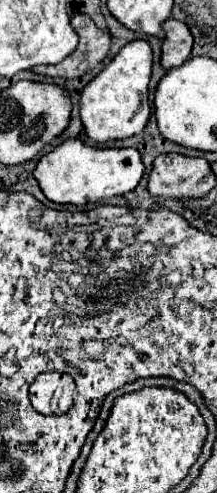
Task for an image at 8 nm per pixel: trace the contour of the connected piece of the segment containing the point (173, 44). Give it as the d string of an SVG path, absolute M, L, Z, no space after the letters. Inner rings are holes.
M166 19L162 23L162 29L166 33L162 41L162 55L160 55L160 65L164 69L174 69L182 65L192 51L192 33L186 27L186 23L176 21L176 19Z

